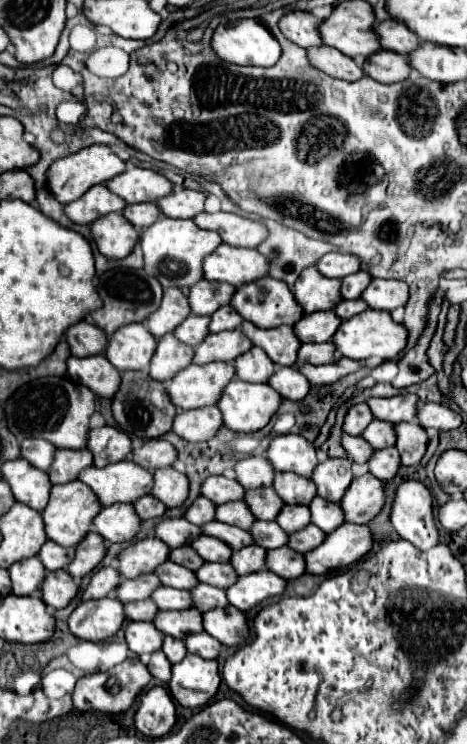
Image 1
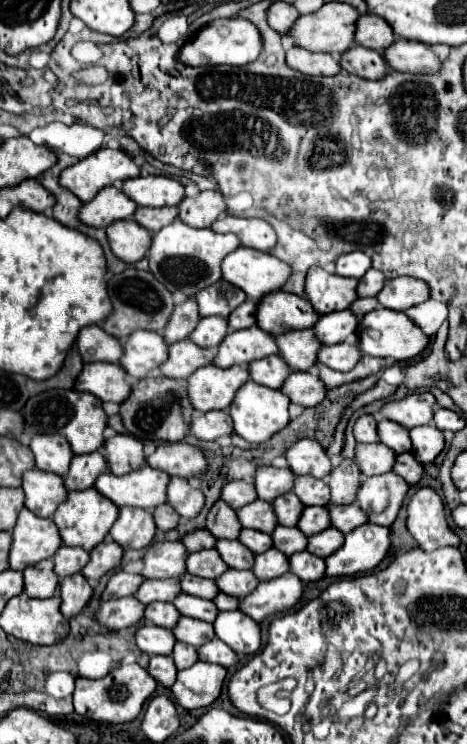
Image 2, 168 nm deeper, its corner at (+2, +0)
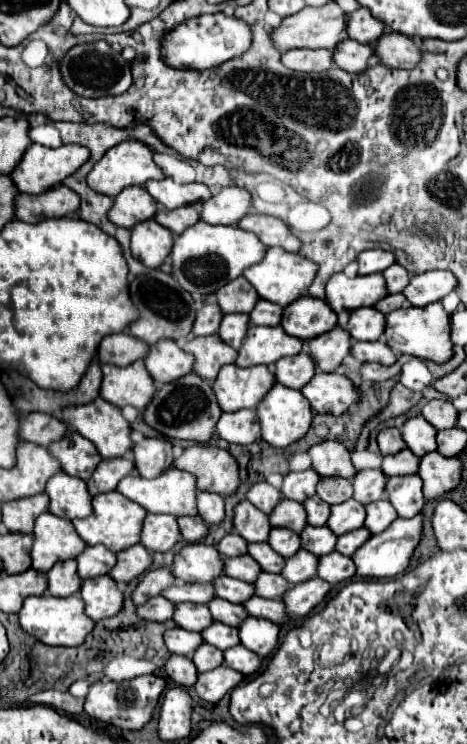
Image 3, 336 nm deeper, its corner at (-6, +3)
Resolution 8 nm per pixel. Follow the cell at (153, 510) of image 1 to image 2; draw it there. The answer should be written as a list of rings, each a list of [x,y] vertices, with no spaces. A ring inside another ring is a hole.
[[[166,503],[166,505],[160,505],[154,509],[154,521],[160,531],[172,531],[178,525],[180,515]]]

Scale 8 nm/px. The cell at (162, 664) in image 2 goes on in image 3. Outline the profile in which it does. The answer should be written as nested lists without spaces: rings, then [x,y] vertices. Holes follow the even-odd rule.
[[[172,654],[164,664],[164,672],[180,686],[194,686],[196,684],[198,670],[188,656]]]

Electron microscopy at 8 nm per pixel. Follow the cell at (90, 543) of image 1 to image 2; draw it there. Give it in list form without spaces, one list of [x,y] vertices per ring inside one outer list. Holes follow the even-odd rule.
[[[104,541],[90,551],[90,563],[82,569],[82,575],[90,581],[98,581],[108,571],[116,569],[122,563],[124,549],[114,541]]]

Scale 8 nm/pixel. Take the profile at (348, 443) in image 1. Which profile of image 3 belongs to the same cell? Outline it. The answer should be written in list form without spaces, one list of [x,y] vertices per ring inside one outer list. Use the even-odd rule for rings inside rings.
[[[408,448],[400,450],[398,454],[388,454],[382,458],[382,472],[386,476],[400,476],[400,474],[414,474],[420,458],[414,456]]]

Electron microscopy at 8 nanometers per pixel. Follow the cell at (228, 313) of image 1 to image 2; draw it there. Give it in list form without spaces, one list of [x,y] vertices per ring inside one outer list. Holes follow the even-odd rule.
[[[254,299],[244,301],[244,305],[240,305],[238,309],[232,311],[232,315],[228,317],[228,325],[230,329],[246,329],[252,327],[256,323],[256,303]]]

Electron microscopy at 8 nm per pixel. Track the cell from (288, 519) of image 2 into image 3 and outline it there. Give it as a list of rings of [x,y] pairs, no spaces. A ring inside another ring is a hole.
[[[310,496],[308,500],[304,500],[304,510],[306,510],[308,524],[312,524],[312,526],[324,526],[324,522],[328,520],[330,504],[322,502],[318,496]]]

